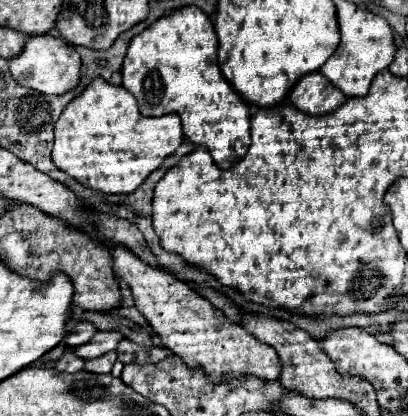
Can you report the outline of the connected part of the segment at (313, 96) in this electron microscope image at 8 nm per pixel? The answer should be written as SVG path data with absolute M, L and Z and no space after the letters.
M312 72L292 88L288 100L306 114L328 114L340 108L346 96L320 72Z

